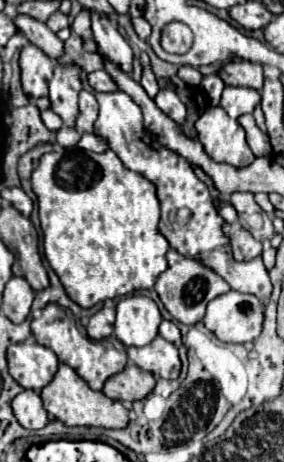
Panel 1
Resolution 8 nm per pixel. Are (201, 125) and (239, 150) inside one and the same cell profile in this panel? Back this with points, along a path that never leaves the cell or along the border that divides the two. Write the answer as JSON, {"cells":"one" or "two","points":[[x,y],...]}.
{"cells":"one","points":[[221,139]]}

